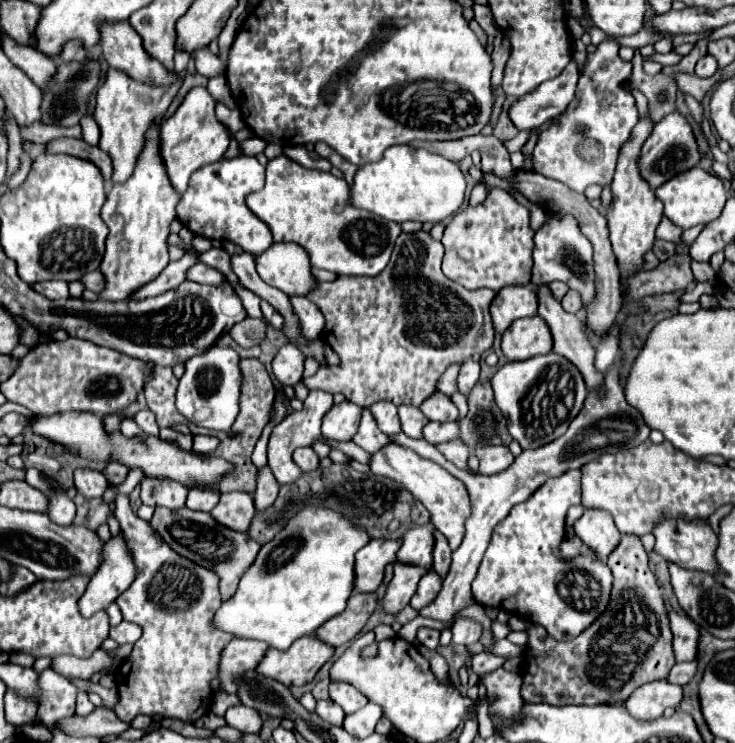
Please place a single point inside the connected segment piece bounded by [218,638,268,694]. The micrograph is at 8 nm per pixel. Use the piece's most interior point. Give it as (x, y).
(240, 655)

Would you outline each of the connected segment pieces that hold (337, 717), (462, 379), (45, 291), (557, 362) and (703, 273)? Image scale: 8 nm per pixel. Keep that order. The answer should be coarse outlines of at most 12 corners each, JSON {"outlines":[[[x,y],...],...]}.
{"outlines":[[[318,700],[316,712],[342,726],[344,710],[332,700]],[[466,360],[460,368],[458,386],[466,392],[478,382],[480,364]],[[48,280],[32,288],[48,300],[70,298],[68,282]],[[554,352],[490,382],[522,450],[560,438],[588,394]],[[692,260],[692,272],[698,282],[716,276],[708,262]]]}

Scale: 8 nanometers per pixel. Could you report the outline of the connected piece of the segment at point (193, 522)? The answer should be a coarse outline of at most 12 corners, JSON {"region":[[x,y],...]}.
{"region":[[156,508],[158,536],[220,578],[222,602],[260,544],[212,514]]}

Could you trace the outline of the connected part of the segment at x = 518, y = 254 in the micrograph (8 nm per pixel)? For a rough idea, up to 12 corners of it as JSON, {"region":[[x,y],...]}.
{"region":[[500,190],[444,232],[468,290],[528,284],[530,212]]}

